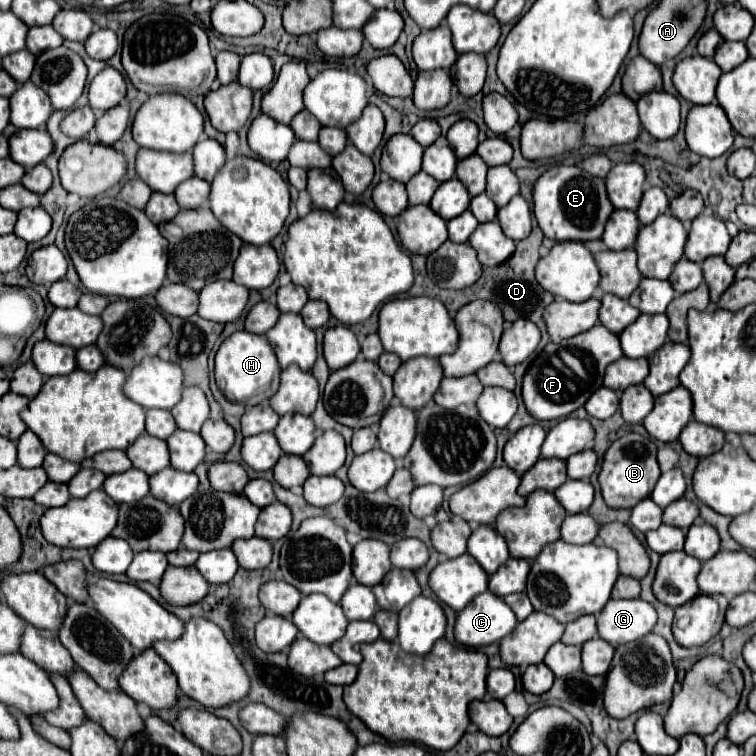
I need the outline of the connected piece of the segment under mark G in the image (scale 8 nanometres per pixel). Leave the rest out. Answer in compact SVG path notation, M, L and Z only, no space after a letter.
M610 599L596 619L598 635L610 645L622 645L652 631L656 609L642 599Z

